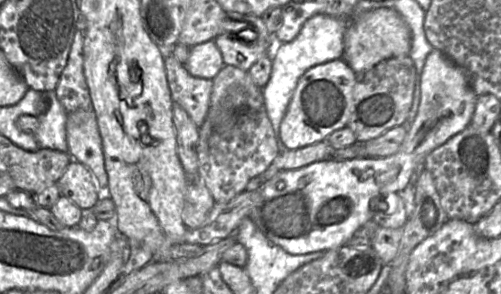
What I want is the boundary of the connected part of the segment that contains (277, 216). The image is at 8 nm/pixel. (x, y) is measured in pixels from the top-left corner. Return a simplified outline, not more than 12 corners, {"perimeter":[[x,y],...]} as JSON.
{"perimeter":[[436,48],[396,153],[279,171],[249,218],[290,254],[345,245],[470,124],[478,98]]}

